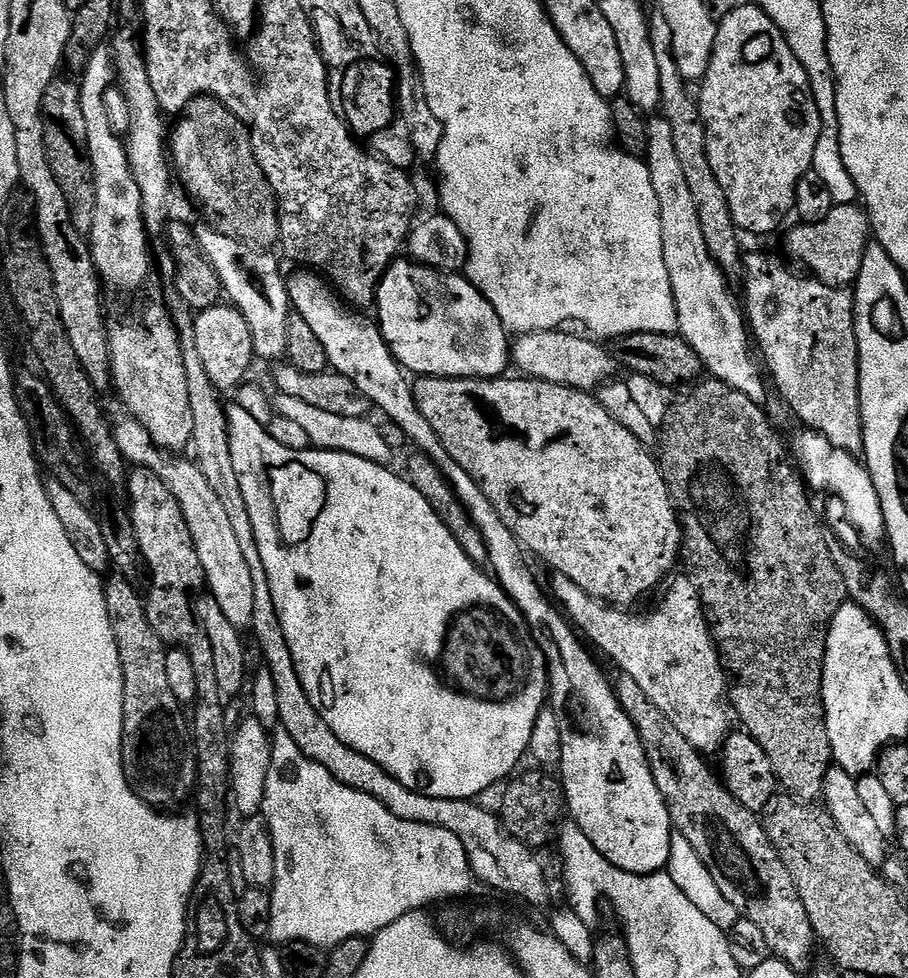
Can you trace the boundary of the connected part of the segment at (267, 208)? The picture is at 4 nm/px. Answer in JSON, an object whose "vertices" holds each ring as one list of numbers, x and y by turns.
{"vertices":[[200,96,192,100,186,111,179,117,176,129,170,132,170,160,175,175,184,183,184,188,208,212,217,212,222,219,228,220,233,233,250,236,268,236,278,228,278,205,276,195,268,186,268,179,258,166,258,158,252,149,252,134,248,125,243,124,236,115,213,96]]}

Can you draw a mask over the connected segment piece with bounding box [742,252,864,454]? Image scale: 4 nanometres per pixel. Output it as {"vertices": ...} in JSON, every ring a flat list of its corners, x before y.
{"vertices":[[752,252,748,256,747,253,742,260,742,304,746,309,746,320,762,360,764,355,763,363,771,383,772,380,776,383,781,398,804,423,801,425,807,426,819,436,824,436,835,448,860,454,864,450,864,423,860,413,860,355,856,325,852,322,824,324,822,317,812,316,816,312,816,304,822,303,824,296,836,296,838,289,815,278,807,279,791,276,787,266,776,256,767,256,764,252]]}

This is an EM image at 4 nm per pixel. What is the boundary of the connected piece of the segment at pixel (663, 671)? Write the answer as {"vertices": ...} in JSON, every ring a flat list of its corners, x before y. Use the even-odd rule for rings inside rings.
{"vertices":[[556,574,553,577,550,592,555,603,587,640,587,643,597,653,605,652,620,667,619,671,623,675,634,678,634,682,642,686,646,698,650,698,650,702,654,702,654,706,658,706,658,710,662,710,662,714,666,714,666,718,674,722,674,727,684,735,686,742,690,742,690,746,694,746,702,754,719,753,730,731,730,725,728,725,730,708,726,703,726,684,724,688,726,668,722,663,716,642,712,638,712,631,708,628,702,598,691,576,681,574,676,581,673,579,667,585,669,588,668,593,664,596,664,601,653,612,648,612,645,616,635,616,632,610,621,610,619,607,605,604,604,601,586,594,582,586,578,586,566,576]]}

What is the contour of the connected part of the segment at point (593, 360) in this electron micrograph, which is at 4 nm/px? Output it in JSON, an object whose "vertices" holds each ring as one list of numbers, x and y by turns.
{"vertices":[[553,330,551,332,530,332,517,335,510,348,510,360,517,373,533,380,554,382,558,386,577,388,579,392,592,392,601,384,608,383,617,375,618,365,613,353,603,348,603,343,595,339,583,340,568,332,572,330]]}

